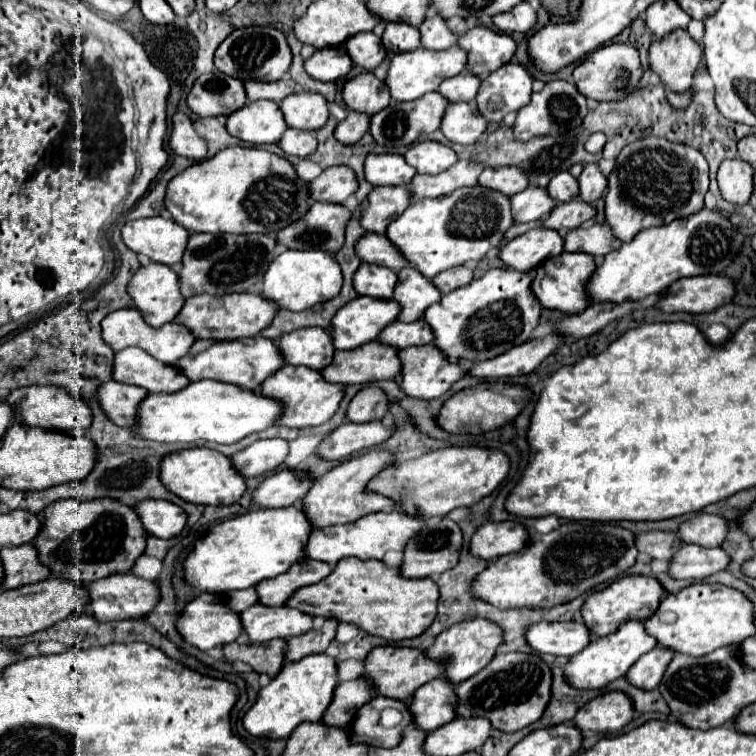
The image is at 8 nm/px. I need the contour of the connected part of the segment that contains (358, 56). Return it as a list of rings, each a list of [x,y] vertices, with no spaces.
[[[360,32],[352,36],[346,42],[346,52],[352,58],[352,62],[362,66],[364,70],[374,70],[382,64],[386,56],[384,46],[380,44],[380,38],[374,32]]]

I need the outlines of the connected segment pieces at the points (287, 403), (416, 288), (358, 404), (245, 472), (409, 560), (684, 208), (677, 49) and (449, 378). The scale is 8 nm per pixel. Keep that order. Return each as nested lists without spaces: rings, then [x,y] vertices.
[[[284,364],[278,372],[268,376],[256,390],[258,394],[278,400],[282,404],[282,414],[278,416],[276,424],[284,428],[308,428],[308,426],[320,426],[328,422],[334,412],[338,410],[338,404],[344,396],[342,384],[328,384],[320,376],[320,372],[312,372],[310,368],[292,368]]]
[[[404,266],[398,272],[398,282],[392,298],[402,308],[398,314],[398,320],[412,322],[422,318],[424,310],[432,306],[436,300],[440,300],[440,294],[436,292],[436,288],[432,288],[432,280],[424,280],[420,272]]]
[[[366,386],[362,388],[350,402],[346,410],[346,418],[354,424],[364,424],[372,420],[380,420],[388,412],[390,402],[386,400],[386,394],[378,386]]]
[[[274,438],[274,440],[258,440],[252,446],[236,452],[230,460],[232,466],[244,478],[254,478],[280,466],[286,456],[288,456],[288,442]]]
[[[442,518],[436,526],[428,522],[416,536],[412,536],[404,548],[404,558],[400,564],[400,576],[406,578],[426,578],[426,576],[440,576],[442,572],[454,568],[458,554],[462,548],[462,532],[456,522]]]
[[[646,136],[624,146],[616,158],[604,196],[606,224],[620,242],[630,242],[644,228],[664,226],[672,220],[696,214],[704,208],[706,192],[708,162],[696,148],[658,136]]]
[[[676,30],[650,46],[648,64],[660,76],[666,88],[684,94],[692,86],[692,76],[702,60],[702,48],[686,30]]]
[[[432,344],[398,350],[398,358],[400,358],[402,368],[400,368],[398,376],[394,378],[394,382],[400,386],[400,390],[408,398],[420,398],[420,400],[438,398],[444,392],[448,392],[456,380],[464,378],[464,368],[460,364],[448,364],[448,360],[444,360],[444,354],[440,350],[436,350]]]

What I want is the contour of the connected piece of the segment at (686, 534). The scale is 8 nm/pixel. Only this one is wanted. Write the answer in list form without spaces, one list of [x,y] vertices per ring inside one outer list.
[[[694,514],[678,526],[678,538],[682,544],[698,544],[704,548],[716,548],[726,536],[726,520],[712,514]]]

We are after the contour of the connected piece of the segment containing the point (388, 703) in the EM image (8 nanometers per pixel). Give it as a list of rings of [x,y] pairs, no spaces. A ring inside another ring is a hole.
[[[374,696],[368,704],[364,704],[358,712],[356,718],[350,726],[350,742],[362,742],[366,746],[376,746],[376,748],[394,748],[400,742],[402,730],[412,724],[412,716],[406,708],[404,702],[400,700],[388,700],[384,696]],[[384,708],[396,708],[402,712],[402,722],[394,728],[384,728],[380,724],[380,712]]]

